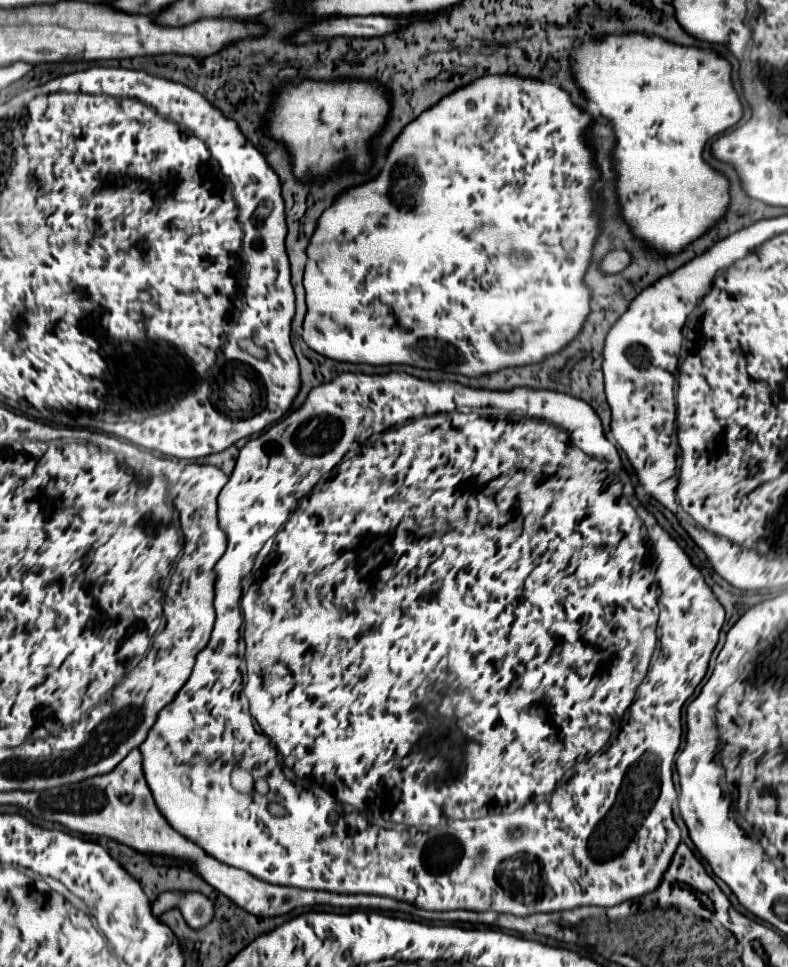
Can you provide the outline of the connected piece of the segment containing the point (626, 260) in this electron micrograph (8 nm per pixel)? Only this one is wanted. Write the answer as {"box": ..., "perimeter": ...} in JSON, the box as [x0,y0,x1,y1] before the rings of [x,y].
{"box":[602,249,632,273],"perimeter":[[[614,249],[614,251],[610,251],[610,253],[604,257],[602,269],[604,269],[606,273],[618,273],[618,271],[622,271],[626,265],[630,265],[630,261],[632,261],[632,255],[630,255],[626,249]]]}

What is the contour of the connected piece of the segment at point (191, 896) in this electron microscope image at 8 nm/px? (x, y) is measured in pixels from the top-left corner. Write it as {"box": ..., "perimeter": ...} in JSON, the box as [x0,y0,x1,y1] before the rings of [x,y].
{"box":[152,891,214,929],"perimeter":[[[186,891],[186,893],[162,893],[154,903],[152,903],[152,911],[154,915],[160,915],[164,911],[170,909],[178,909],[186,923],[194,929],[198,929],[200,925],[208,925],[214,919],[214,903],[212,899],[208,899],[204,893],[198,891]]]}

